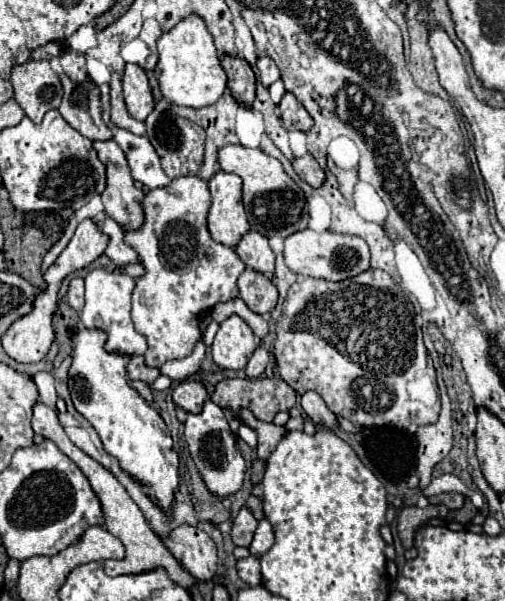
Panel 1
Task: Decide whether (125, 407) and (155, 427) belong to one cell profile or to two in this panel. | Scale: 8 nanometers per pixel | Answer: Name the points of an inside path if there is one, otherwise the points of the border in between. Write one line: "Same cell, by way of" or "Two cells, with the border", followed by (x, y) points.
Same cell, by way of (146, 430), (155, 428)

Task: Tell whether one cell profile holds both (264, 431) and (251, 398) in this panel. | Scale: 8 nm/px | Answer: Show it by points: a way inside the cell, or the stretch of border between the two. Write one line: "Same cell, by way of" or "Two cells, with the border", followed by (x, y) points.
Two cells, with the border (241, 420), (239, 412), (242, 409), (247, 409), (253, 413), (253, 416), (257, 420), (273, 423)

